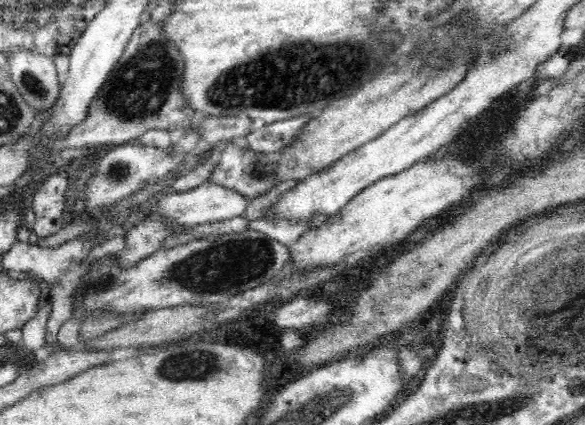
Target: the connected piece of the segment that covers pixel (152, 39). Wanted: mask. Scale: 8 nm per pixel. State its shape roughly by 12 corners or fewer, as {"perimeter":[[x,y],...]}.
{"perimeter":[[163,21],[140,24],[68,137],[132,144],[190,128],[184,61]]}

